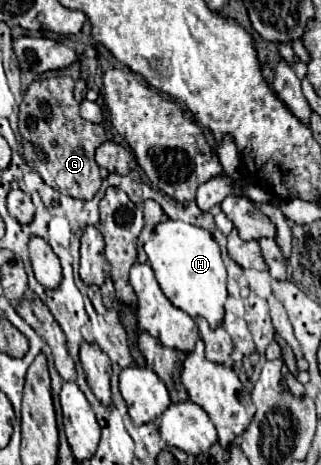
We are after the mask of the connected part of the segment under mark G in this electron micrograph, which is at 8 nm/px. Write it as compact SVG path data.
M51 76L31 82L19 106L19 134L27 164L45 184L71 198L91 200L101 186L95 150L109 142L109 138L101 124L85 122L79 116L79 102L73 98L73 86L75 82L69 76Z

